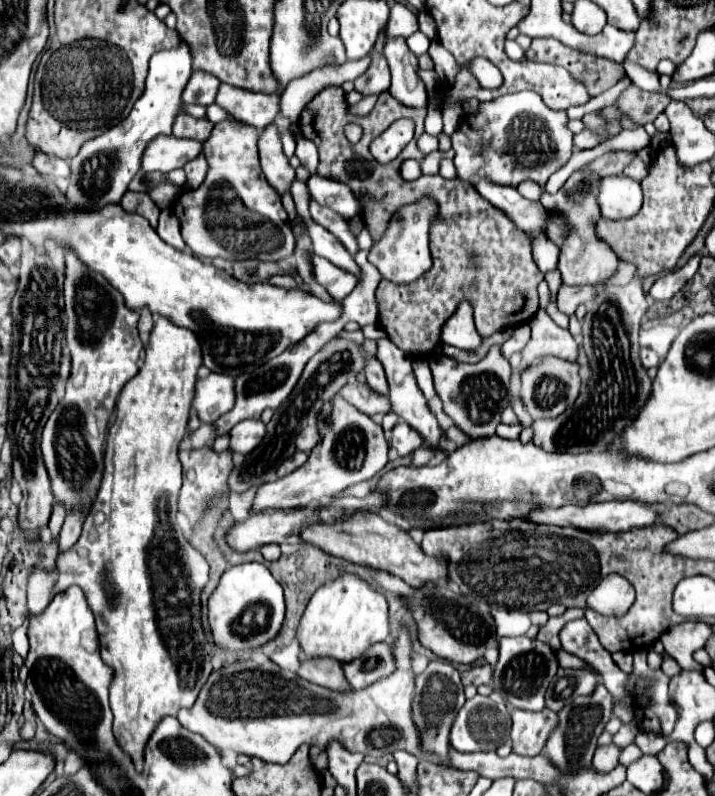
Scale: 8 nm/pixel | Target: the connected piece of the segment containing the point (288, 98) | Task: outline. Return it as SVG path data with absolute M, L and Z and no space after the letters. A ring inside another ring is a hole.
M370 55L359 59L359 61L347 61L337 67L323 67L315 69L307 77L295 79L287 85L283 97L281 97L281 115L289 121L297 119L305 105L323 89L327 87L339 87L345 81L353 81L365 71L371 62Z

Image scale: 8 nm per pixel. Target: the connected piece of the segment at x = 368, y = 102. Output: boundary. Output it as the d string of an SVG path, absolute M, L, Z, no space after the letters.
M363 97L359 103L351 107L351 113L357 116L366 116L374 108L375 101L377 101L377 97Z

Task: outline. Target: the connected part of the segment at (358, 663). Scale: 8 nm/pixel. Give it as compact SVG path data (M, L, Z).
M375 643L361 657L341 665L351 689L365 689L377 679L393 673L391 647L387 643Z

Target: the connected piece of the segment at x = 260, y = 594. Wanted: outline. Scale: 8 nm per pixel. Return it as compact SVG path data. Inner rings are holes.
M243 563L227 569L215 593L209 597L209 625L215 641L231 651L253 649L271 641L283 623L285 601L283 589L263 563ZM255 605L255 617L251 617ZM255 621L255 631L253 631Z

